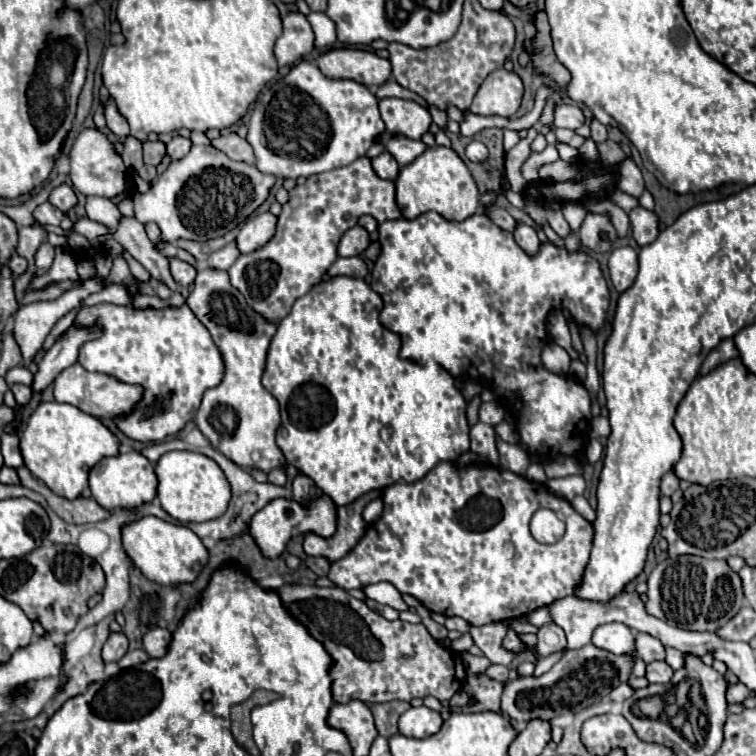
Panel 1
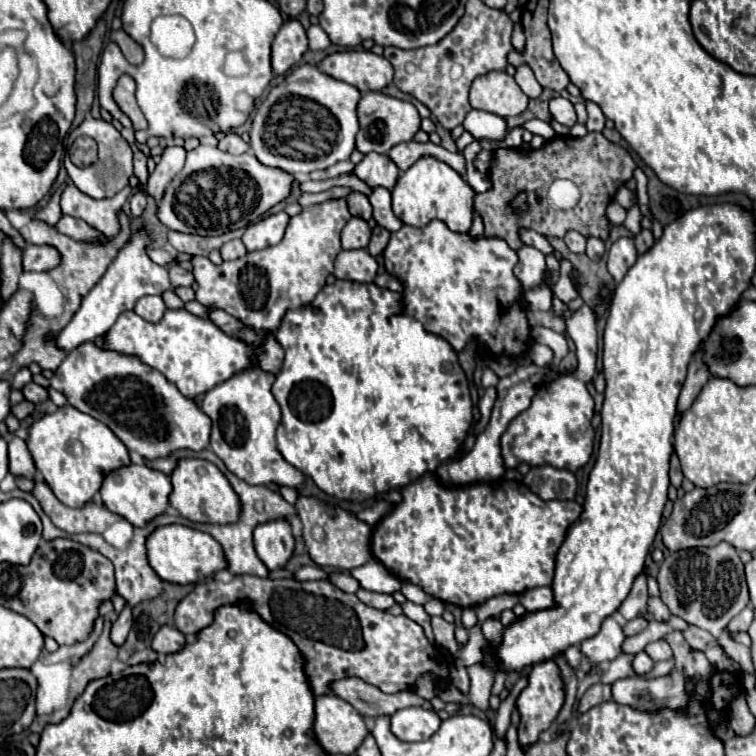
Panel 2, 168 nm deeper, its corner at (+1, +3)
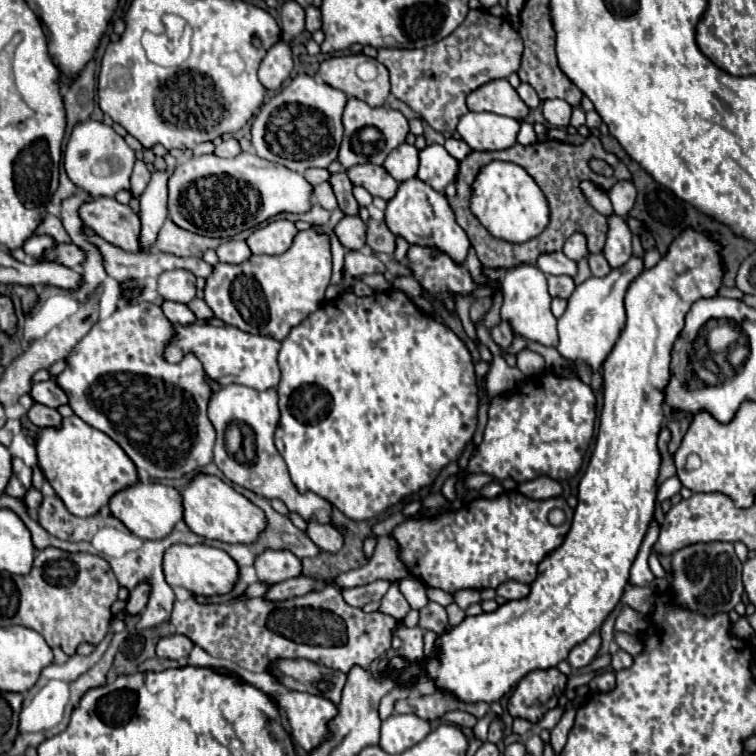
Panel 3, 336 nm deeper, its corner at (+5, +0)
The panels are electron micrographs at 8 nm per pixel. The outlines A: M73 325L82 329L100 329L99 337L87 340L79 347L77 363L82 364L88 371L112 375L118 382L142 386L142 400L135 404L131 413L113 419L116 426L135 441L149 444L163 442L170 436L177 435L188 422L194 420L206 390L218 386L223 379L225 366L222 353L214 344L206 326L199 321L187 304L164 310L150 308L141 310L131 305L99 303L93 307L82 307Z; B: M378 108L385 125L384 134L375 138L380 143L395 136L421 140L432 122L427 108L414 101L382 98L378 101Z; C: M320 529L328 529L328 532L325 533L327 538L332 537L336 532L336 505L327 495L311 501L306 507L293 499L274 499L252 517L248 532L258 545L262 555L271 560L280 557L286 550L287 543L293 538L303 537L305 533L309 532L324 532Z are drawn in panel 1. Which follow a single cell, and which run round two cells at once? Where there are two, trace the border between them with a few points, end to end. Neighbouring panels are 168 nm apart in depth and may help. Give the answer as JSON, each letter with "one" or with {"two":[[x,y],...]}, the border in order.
{"A":"one","B":"one","C":"one"}

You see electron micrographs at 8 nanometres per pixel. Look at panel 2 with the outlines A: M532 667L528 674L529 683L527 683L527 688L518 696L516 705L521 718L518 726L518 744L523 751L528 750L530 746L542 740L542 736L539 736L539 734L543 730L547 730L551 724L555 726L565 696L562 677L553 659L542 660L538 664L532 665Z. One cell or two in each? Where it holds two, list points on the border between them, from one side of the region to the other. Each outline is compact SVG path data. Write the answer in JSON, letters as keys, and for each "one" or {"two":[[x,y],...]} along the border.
{"A":"one"}

